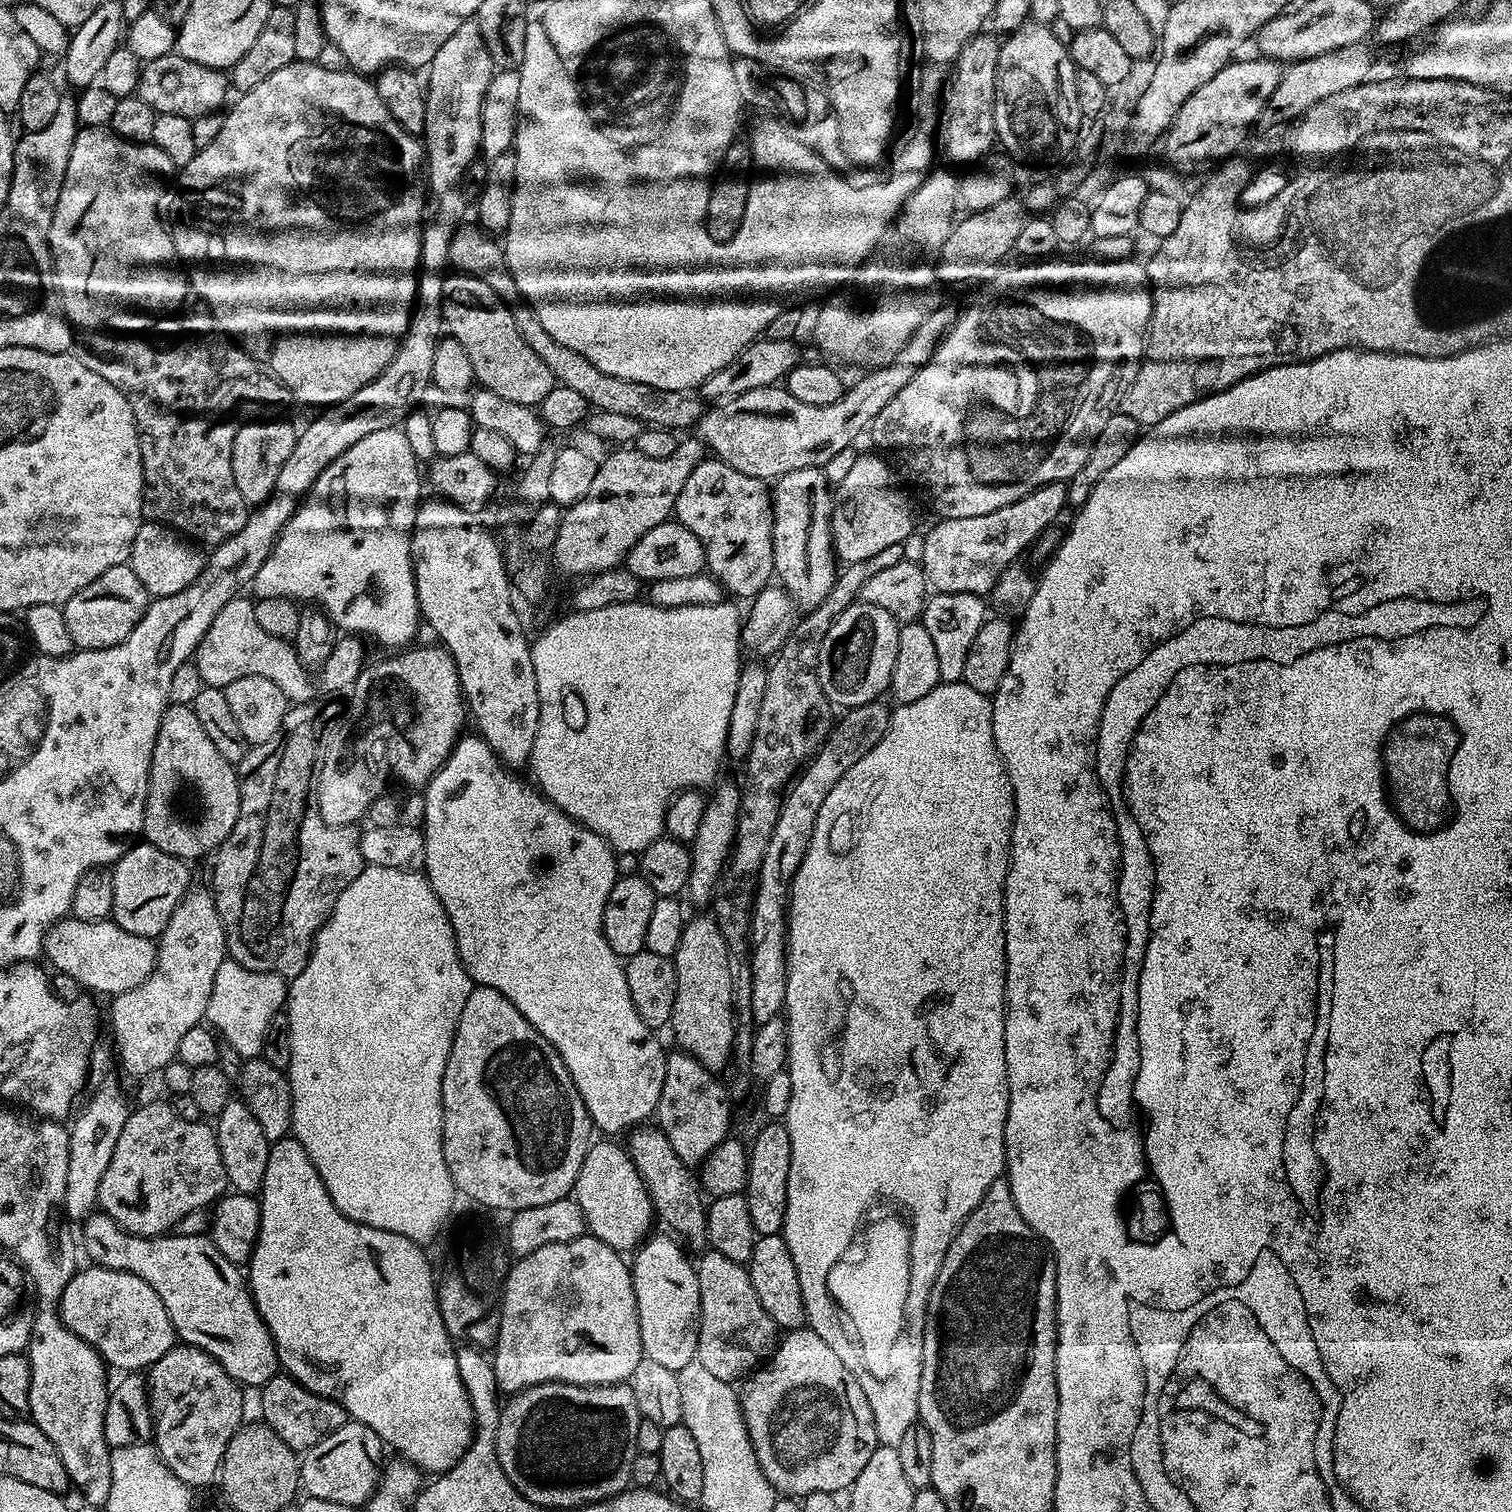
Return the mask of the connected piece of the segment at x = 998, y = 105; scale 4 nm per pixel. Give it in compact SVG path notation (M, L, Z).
M1027 22L1003 37L996 71L994 126L999 147L1007 155L1017 161L1052 160L1077 147L1082 117L1074 95L1076 70L1068 45L1058 42L1046 24Z

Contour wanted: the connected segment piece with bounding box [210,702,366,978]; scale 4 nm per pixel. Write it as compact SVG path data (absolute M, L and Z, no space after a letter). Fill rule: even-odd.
M312 702L292 704L286 718L282 718L282 726L278 730L278 734L274 734L274 738L270 738L270 742L251 745L247 754L241 758L238 765L240 817L238 822L234 822L234 830L230 830L226 842L222 842L214 853L216 865L212 868L212 885L210 885L211 894L216 899L216 909L224 927L224 937L228 943L227 955L250 970L273 972L285 978L296 976L304 969L308 961L308 954L312 951L312 942L316 939L316 934L321 926L328 921L328 916L334 910L334 906L338 902L338 894L342 894L342 890L346 890L346 886L350 886L350 882L354 882L354 878L358 878L358 874L366 866L360 849L361 829L350 824L330 826L322 818L322 814L318 810L316 777L318 775L318 761L322 756L322 732L320 736L320 716L316 713L314 705L315 703Z

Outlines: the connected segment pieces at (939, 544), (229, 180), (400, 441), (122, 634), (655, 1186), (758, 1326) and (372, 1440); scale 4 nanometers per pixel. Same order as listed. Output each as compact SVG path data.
M1061 482L1044 484L1030 494L1018 498L1018 502L1010 502L1010 506L990 510L990 514L977 514L974 518L937 519L935 521L937 524L923 533L925 546L919 565L924 569L924 577L936 592L957 592L987 597L992 591L994 582L998 582L1002 570L1006 570L1010 562L1017 560L1036 541L1038 534L1053 527L1059 521L1056 519L1059 518L1060 511L1068 507L1068 485Z
M293 62L282 66L282 70L270 74L270 78L265 78L259 86L254 86L254 90L243 93L239 99L240 101L232 109L229 107L224 112L222 134L218 134L218 138L214 138L214 142L210 142L210 146L197 150L194 158L190 158L190 162L184 168L179 169L180 189L176 192L176 225L171 225L170 228L172 241L176 247L177 257L186 265L186 275L191 291L195 295L201 296L206 302L206 306L210 306L210 310L214 310L217 329L225 337L238 342L244 351L250 353L261 366L271 372L276 379L282 381L292 391L293 401L300 403L301 400L304 404L331 406L350 398L350 394L362 390L362 386L366 386L374 378L378 378L378 374L382 374L382 370L386 370L386 366L394 358L396 345L400 337L404 335L404 331L408 329L408 317L411 316L416 302L416 271L420 266L420 227L424 224L424 202L426 199L426 172L424 169L426 153L424 146L417 137L402 130L402 126L398 126L398 122L394 122L394 118L390 118L390 110L386 110L386 102L382 102L382 98L378 98L375 83L367 75L353 72L347 67L328 70L318 63Z
M399 427L387 428L386 430L374 430L374 434L366 434L362 442L354 442L346 454L339 456L314 482L311 492L304 497L296 513L288 519L286 529L286 540L288 536L288 548L273 551L271 556L262 562L262 570L258 570L256 579L252 581L251 591L257 592L256 596L261 600L266 599L288 599L295 602L310 600L313 605L318 606L319 610L328 616L333 625L341 633L355 634L361 638L367 638L369 641L377 640L384 648L388 650L400 650L405 646L411 645L417 639L417 632L422 625L420 614L420 603L416 593L416 579L412 573L412 527L416 521L416 510L422 503L420 496L420 480L422 484L422 468L418 463L414 450L410 450L410 442L406 442L406 434Z
M128 564L110 566L110 570L106 570L106 574L98 574L98 578L94 578L94 582L90 582L90 586L78 590L78 594L74 594L74 598L70 598L62 605L66 618L66 630L70 630L70 638L77 649L109 648L122 642L128 637L130 630L134 630L134 626L138 626L149 603L148 591L142 586L142 582L138 582L138 574L134 574L131 566Z
M635 1129L629 1135L631 1138L628 1149L629 1156L632 1157L635 1168L650 1194L653 1213L659 1221L661 1219L670 1228L669 1231L686 1236L687 1242L692 1247L705 1249L708 1244L705 1234L707 1211L704 1201L702 1202L700 1198L702 1194L693 1173L691 1176L691 1169L674 1153L673 1147L661 1130L646 1129Z
M711 1250L705 1251L703 1255L694 1264L700 1295L700 1333L696 1359L714 1374L714 1378L722 1378L722 1382L727 1384L740 1382L775 1352L778 1329L774 1318L770 1318L762 1302L758 1302L758 1294L754 1294L754 1282L750 1282L745 1265L726 1258L726 1254Z
M349 1419L334 1434L322 1438L314 1447L307 1449L299 1461L299 1483L307 1495L327 1498L329 1502L342 1502L352 1509L359 1509L376 1493L380 1475L386 1463L386 1445L370 1430L370 1426Z

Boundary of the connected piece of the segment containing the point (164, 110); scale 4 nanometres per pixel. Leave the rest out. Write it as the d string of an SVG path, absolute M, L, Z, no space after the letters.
M173 54L149 60L141 67L136 92L142 102L150 102L157 114L182 114L192 121L195 116L218 112L225 107L230 80L219 68L202 66L198 62L190 62L190 58Z

